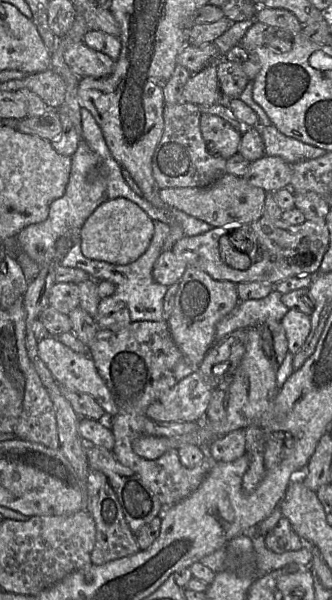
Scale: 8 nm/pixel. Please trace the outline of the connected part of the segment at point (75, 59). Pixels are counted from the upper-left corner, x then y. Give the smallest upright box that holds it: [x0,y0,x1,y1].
[64,42,115,78]

